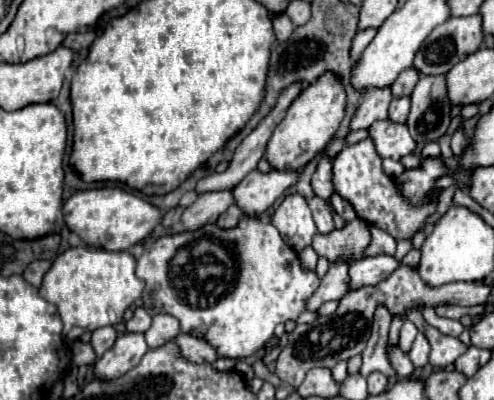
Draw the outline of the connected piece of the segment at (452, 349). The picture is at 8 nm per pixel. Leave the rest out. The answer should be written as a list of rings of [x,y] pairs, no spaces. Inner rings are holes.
[[[414,309],[408,311],[408,319],[414,321],[418,329],[420,329],[420,323],[422,323],[422,331],[424,331],[428,343],[430,343],[430,355],[428,355],[430,365],[446,367],[446,365],[454,363],[466,351],[466,345],[460,339],[444,335],[438,329],[430,327],[428,323],[424,323],[424,319],[420,319],[420,315]]]

